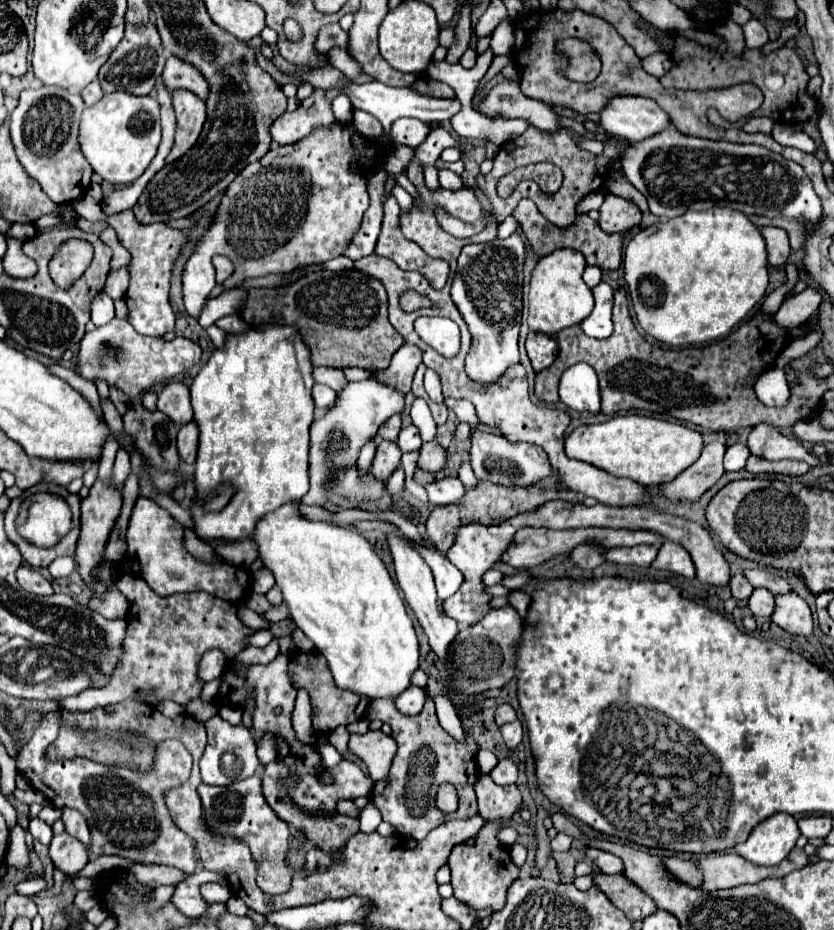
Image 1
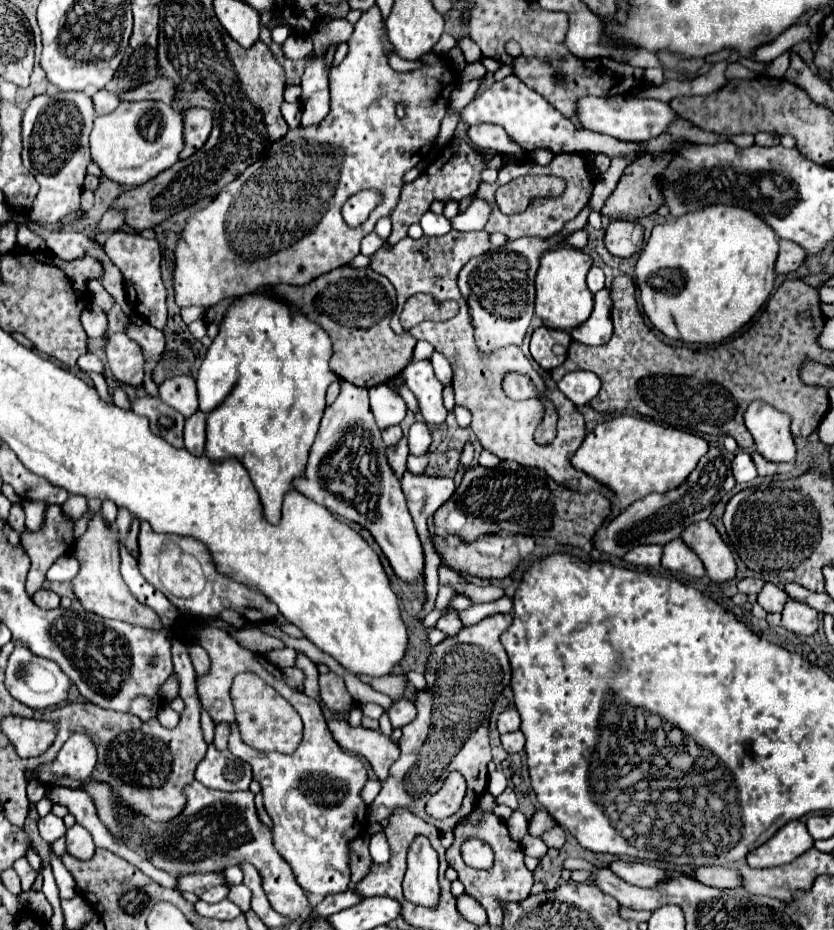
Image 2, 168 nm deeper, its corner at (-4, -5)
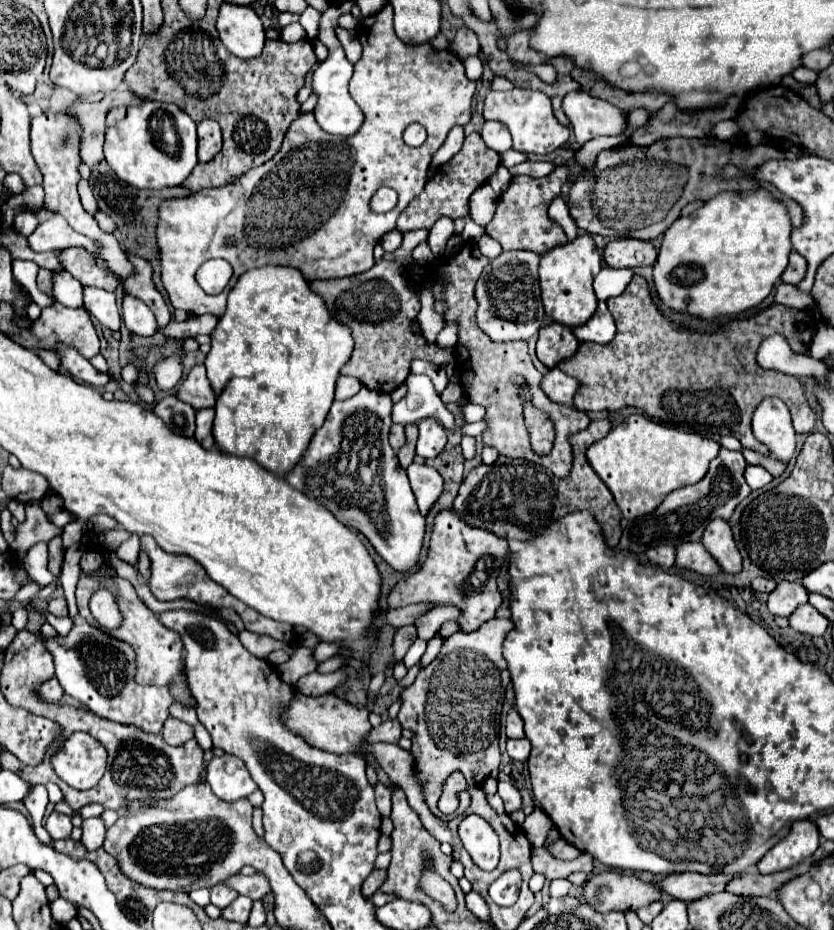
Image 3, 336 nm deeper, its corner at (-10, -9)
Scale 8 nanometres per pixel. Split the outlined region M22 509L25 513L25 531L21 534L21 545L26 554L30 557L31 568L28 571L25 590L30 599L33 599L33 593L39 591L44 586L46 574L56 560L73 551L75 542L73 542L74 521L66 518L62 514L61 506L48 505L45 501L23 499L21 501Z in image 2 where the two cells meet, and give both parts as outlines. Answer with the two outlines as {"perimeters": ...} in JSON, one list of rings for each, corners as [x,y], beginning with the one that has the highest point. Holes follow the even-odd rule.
{"perimeters":[[[[23,499],[22,509],[25,513],[25,529],[30,532],[38,532],[44,525],[45,512],[48,504],[41,500]]],[[[48,505],[45,512],[44,525],[42,525],[40,531],[30,532],[25,529],[24,533],[21,534],[21,545],[31,561],[31,568],[30,571],[28,571],[25,583],[25,590],[30,599],[33,599],[33,593],[39,591],[39,589],[44,586],[46,574],[52,564],[54,564],[60,556],[73,551],[75,547],[75,542],[73,542],[74,524],[73,520],[69,520],[69,518],[66,518],[66,516],[62,514],[61,506]]]]}

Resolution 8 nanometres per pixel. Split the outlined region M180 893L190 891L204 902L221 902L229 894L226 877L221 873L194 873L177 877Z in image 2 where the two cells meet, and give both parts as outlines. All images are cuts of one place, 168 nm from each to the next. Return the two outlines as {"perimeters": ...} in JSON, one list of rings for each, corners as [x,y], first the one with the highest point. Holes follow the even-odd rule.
{"perimeters":[[[[194,873],[177,877],[177,887],[180,893],[190,891],[198,897],[209,888],[227,884],[226,877],[221,873]]],[[[229,885],[225,886],[216,886],[213,888],[209,888],[209,890],[206,890],[202,896],[199,897],[199,899],[204,900],[204,902],[208,903],[215,903],[215,902],[221,902],[221,900],[224,900],[229,894]]]]}

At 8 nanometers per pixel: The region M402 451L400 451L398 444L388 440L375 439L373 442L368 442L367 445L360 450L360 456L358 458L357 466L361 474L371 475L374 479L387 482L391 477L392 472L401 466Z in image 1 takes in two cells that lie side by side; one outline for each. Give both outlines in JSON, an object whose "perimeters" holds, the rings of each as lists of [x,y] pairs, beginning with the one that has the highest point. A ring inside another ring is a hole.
{"perimeters":[[[[378,439],[373,442],[368,442],[367,445],[360,450],[360,456],[358,458],[357,466],[361,474],[367,474],[371,469],[371,463],[375,457],[376,446],[378,446]]],[[[378,440],[375,457],[369,469],[369,475],[379,481],[387,482],[392,472],[401,466],[402,451],[398,444],[388,440]]]]}

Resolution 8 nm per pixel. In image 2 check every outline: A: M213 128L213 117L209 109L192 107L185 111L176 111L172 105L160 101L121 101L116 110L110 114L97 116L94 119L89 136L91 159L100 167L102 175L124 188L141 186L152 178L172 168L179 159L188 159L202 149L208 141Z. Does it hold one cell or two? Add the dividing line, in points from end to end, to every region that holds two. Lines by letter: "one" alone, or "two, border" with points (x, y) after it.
A: two, border (182, 112), (184, 144), (179, 152), (179, 158)

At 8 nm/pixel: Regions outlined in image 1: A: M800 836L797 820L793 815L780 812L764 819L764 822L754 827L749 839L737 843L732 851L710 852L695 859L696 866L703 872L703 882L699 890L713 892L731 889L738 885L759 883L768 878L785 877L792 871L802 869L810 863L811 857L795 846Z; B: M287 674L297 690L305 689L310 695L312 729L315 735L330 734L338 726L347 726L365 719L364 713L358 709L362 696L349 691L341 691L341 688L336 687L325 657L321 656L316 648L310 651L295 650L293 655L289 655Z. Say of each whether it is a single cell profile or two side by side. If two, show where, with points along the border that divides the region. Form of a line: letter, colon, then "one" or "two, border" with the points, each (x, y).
A: two, border (795, 846), (781, 860), (772, 865), (755, 864), (743, 858), (737, 852), (732, 851)
B: one

